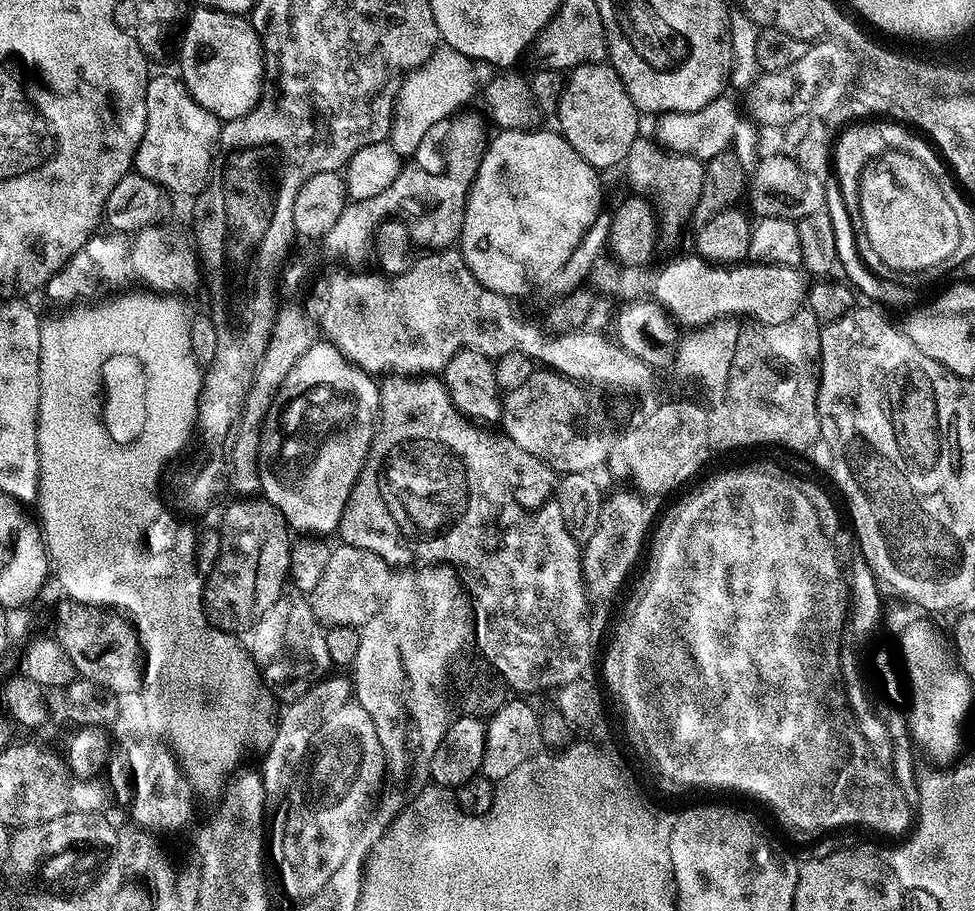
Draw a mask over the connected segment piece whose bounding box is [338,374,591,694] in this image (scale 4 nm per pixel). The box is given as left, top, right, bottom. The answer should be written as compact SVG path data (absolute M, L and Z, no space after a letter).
M388 374L383 377L382 383L379 385L380 389L380 405L378 413L380 413L380 429L376 428L372 433L372 445L368 450L368 457L364 462L364 468L360 471L360 476L356 479L356 484L348 494L348 500L342 510L340 518L340 526L338 529L338 536L341 541L350 546L358 546L362 550L370 550L374 554L378 554L389 566L396 566L396 564L408 564L411 560L420 560L416 562L443 562L448 566L455 566L462 573L463 579L466 581L466 591L474 601L474 615L476 617L476 648L485 656L487 667L493 668L495 672L500 673L500 677L508 685L509 689L516 694L536 694L539 688L543 687L547 690L557 690L562 687L564 683L573 680L579 680L589 671L590 659L588 655L588 628L585 628L585 622L581 615L581 591L582 591L582 577L580 574L580 553L582 551L581 545L573 538L568 529L564 527L564 519L560 508L556 507L555 503L550 502L554 496L554 473L544 460L534 458L534 454L526 454L526 450L522 450L522 446L518 446L509 436L501 434L499 431L487 432L487 427L481 426L479 423L473 422L469 417L462 415L456 409L456 403L450 398L450 394L444 388L443 379L437 378L432 374Z

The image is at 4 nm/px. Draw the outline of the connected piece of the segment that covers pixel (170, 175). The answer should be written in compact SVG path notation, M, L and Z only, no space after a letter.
M153 75L146 86L146 130L136 151L135 171L164 187L165 192L195 198L208 185L214 167L214 153L220 142L222 122L188 92L184 81L172 76Z

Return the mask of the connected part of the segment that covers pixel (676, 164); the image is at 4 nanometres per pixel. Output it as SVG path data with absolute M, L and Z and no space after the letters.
M637 138L626 154L622 171L631 191L647 200L654 209L654 220L661 233L672 236L683 230L702 194L704 164L697 157L663 150L651 139Z

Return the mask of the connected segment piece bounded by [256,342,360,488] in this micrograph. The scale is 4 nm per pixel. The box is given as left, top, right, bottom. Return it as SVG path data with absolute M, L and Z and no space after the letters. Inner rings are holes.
M313 342L306 352L302 354L288 374L286 374L281 386L276 391L276 397L273 400L270 410L264 416L265 425L260 429L261 447L256 455L256 465L266 468L268 478L274 478L278 486L296 486L310 470L312 464L300 464L300 460L292 460L292 456L300 456L300 452L276 452L274 444L280 444L280 432L275 432L270 424L280 424L280 416L284 416L284 404L292 400L292 395L300 395L308 387L317 382L327 382L327 380L360 380L360 369L340 351L331 342ZM288 456L288 460L284 460Z

